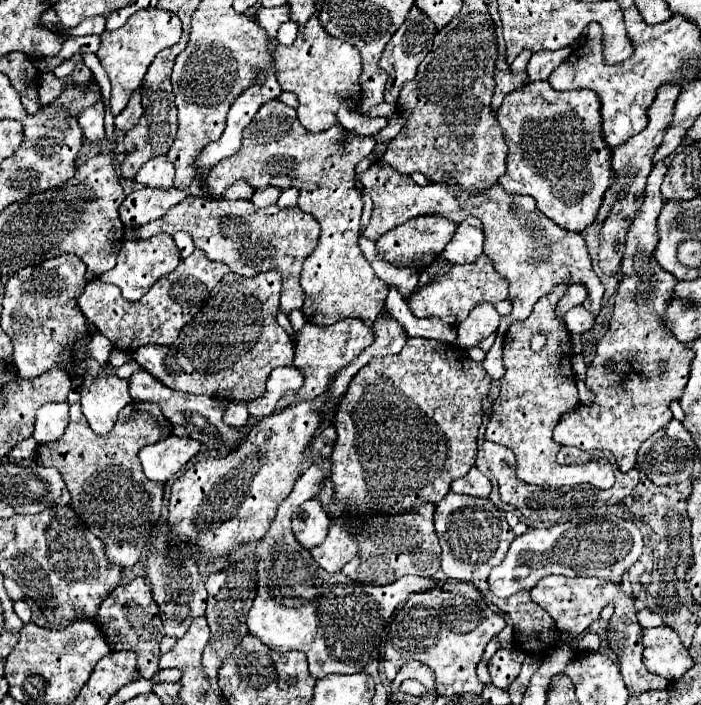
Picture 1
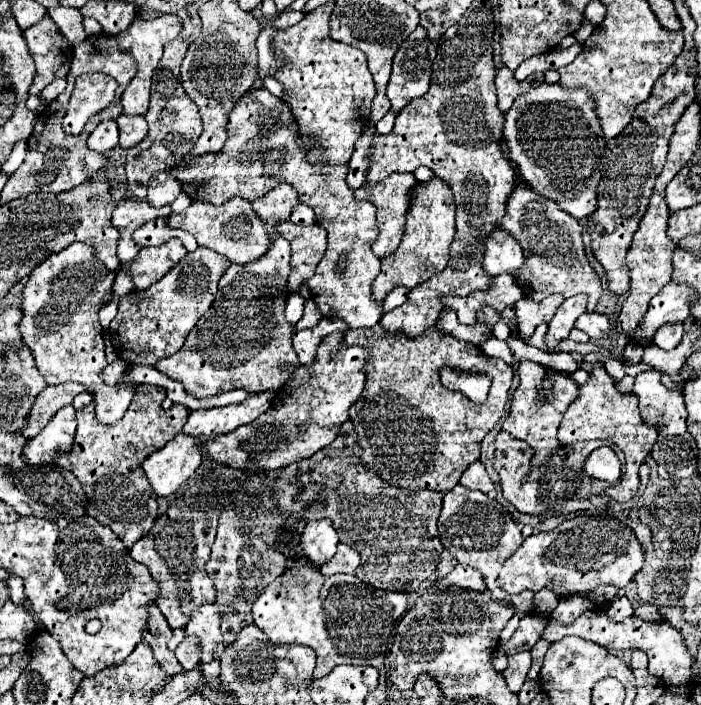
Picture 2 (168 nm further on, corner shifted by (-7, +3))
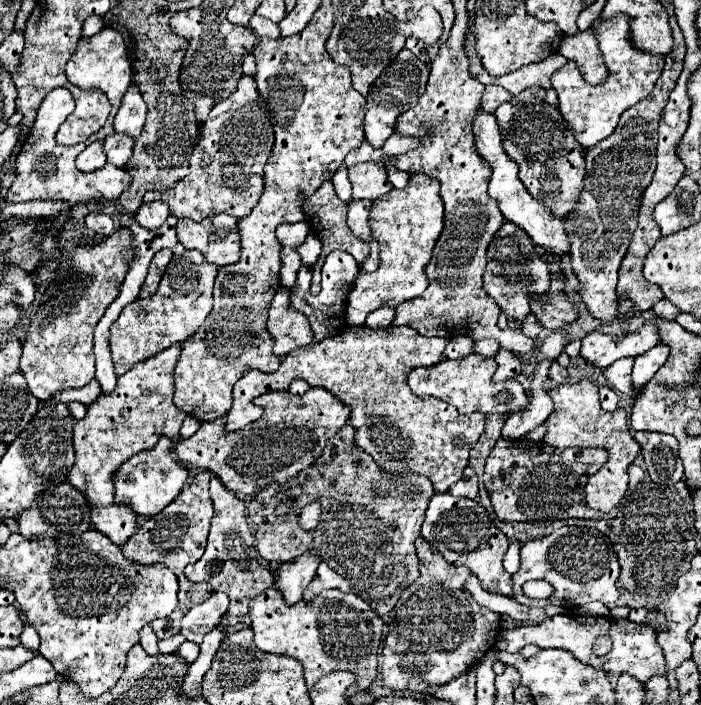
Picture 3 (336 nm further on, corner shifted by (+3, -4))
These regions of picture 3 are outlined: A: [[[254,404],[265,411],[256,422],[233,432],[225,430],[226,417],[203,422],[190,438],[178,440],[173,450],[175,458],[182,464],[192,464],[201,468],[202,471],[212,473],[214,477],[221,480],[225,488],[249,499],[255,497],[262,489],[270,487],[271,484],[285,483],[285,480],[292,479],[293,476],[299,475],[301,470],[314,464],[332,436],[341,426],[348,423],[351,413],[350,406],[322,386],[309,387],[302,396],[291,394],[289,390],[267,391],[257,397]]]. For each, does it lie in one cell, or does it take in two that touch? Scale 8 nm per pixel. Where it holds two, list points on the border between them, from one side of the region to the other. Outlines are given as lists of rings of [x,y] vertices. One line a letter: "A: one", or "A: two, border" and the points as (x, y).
A: one

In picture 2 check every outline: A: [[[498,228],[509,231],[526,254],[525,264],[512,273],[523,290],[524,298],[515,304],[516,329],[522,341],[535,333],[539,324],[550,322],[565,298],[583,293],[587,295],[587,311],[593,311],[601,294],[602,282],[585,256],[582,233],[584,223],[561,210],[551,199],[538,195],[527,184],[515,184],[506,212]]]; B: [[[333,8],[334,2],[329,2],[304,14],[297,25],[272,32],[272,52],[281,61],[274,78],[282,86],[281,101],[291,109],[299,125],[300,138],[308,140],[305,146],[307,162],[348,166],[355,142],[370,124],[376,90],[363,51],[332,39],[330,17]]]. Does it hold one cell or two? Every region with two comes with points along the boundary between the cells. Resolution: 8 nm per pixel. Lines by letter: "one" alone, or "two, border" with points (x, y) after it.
A: two, border (524, 297), (528, 296), (535, 300), (541, 300), (555, 292), (559, 292), (565, 297)
B: one

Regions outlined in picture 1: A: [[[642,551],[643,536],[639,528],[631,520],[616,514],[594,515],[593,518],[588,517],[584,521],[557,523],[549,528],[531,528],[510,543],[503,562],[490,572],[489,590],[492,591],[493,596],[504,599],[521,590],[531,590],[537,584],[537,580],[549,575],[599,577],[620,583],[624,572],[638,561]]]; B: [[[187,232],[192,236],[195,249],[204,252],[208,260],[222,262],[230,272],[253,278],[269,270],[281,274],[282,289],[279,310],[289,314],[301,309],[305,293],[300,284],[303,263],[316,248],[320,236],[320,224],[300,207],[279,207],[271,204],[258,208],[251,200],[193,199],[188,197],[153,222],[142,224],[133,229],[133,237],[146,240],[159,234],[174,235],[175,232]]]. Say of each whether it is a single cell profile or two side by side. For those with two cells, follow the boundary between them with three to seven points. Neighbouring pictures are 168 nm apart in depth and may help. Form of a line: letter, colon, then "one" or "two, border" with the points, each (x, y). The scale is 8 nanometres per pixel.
A: one
B: one

